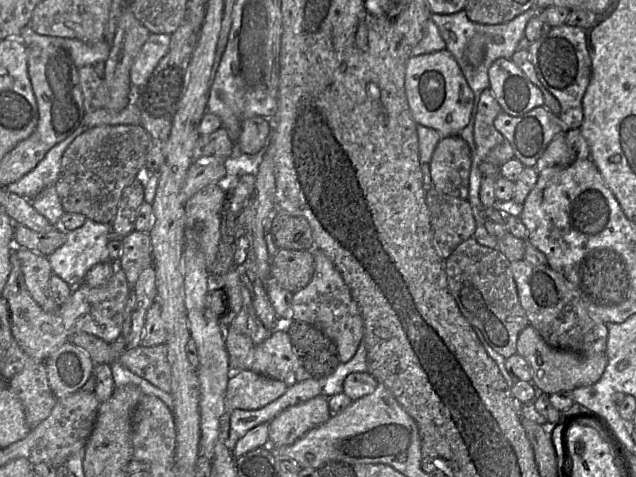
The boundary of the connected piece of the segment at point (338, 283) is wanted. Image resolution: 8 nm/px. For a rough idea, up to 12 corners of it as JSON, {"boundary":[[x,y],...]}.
{"boundary":[[317,248],[313,276],[293,293],[292,317],[355,355],[363,318],[331,260]]}

